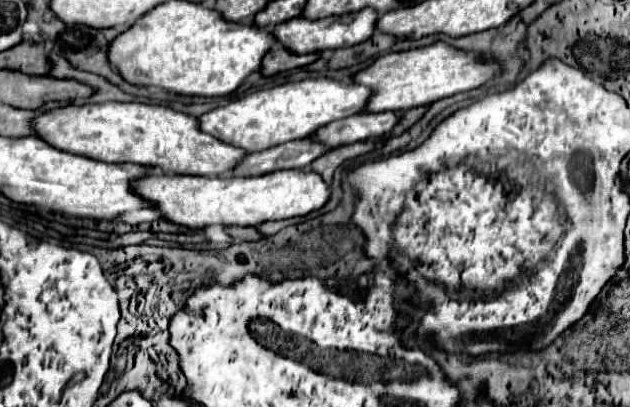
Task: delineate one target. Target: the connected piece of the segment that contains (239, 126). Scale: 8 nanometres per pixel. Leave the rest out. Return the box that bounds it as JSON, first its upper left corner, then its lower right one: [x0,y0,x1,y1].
[197,79,371,153]

